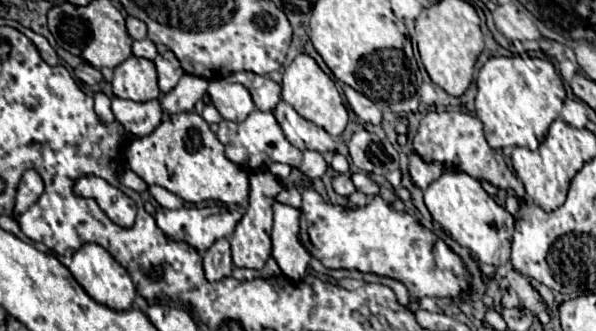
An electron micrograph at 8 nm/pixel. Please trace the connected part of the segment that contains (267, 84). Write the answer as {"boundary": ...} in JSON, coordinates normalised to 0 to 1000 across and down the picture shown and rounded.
{"boundary":[[[391,218],[378,242],[408,254],[428,308],[428,326],[435,332],[458,332],[471,302],[471,260],[448,230],[435,230],[424,218]]]}

